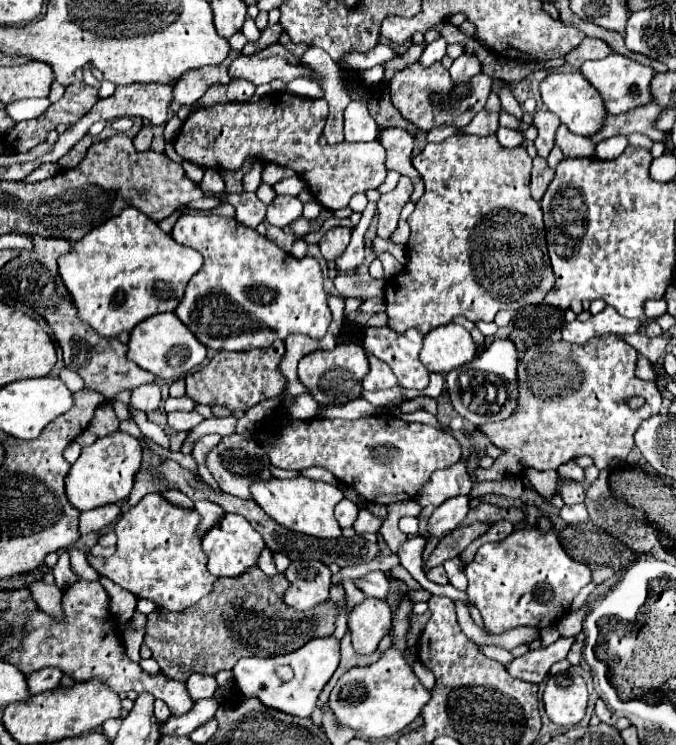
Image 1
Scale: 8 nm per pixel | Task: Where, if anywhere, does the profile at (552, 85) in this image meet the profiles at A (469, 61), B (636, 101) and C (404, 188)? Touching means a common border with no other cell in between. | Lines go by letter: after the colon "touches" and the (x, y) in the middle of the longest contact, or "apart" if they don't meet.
A: apart
B: touches (596, 90)
C: apart

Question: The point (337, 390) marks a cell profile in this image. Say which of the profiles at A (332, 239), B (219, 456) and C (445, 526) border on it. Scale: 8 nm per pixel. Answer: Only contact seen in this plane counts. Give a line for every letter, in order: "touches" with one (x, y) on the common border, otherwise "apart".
A: apart
B: apart
C: apart

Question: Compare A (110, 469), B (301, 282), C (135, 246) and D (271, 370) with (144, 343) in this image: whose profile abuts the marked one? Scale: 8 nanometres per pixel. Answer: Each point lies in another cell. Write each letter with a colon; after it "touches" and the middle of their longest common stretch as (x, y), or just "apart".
A: apart
B: touches (190, 330)
C: touches (151, 317)
D: touches (192, 370)

